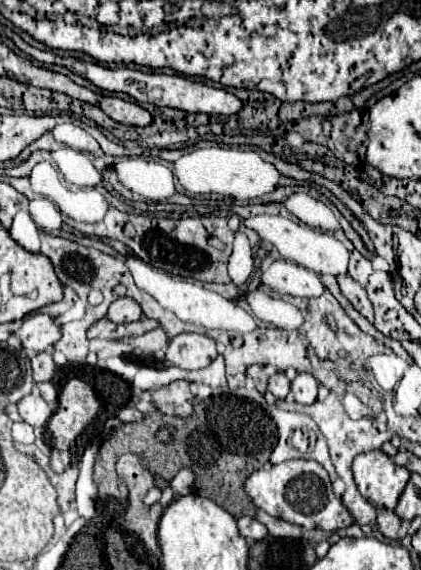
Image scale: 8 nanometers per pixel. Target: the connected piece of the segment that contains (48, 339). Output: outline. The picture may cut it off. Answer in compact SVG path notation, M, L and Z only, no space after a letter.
M32 313L32 315L24 317L16 335L18 335L24 349L46 351L60 339L62 333L50 315Z

